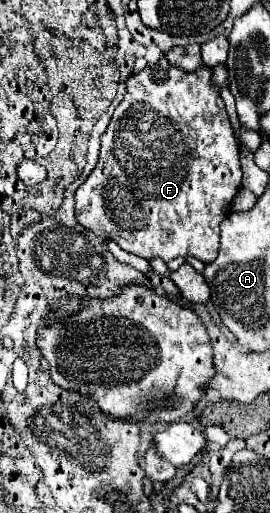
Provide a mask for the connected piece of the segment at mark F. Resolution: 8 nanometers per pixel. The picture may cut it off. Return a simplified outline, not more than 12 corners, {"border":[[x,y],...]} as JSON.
{"border":[[207,68],[127,78],[75,218],[219,252],[239,146]]}

